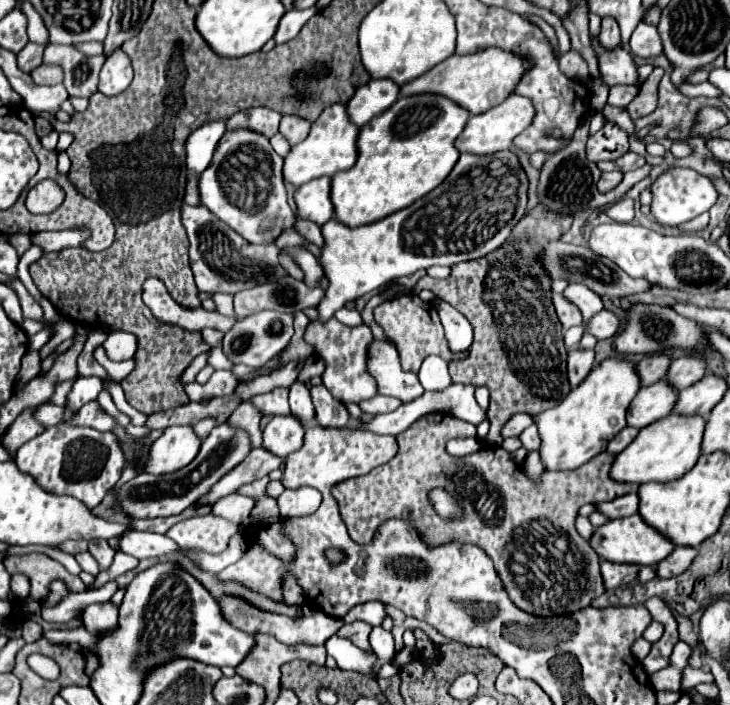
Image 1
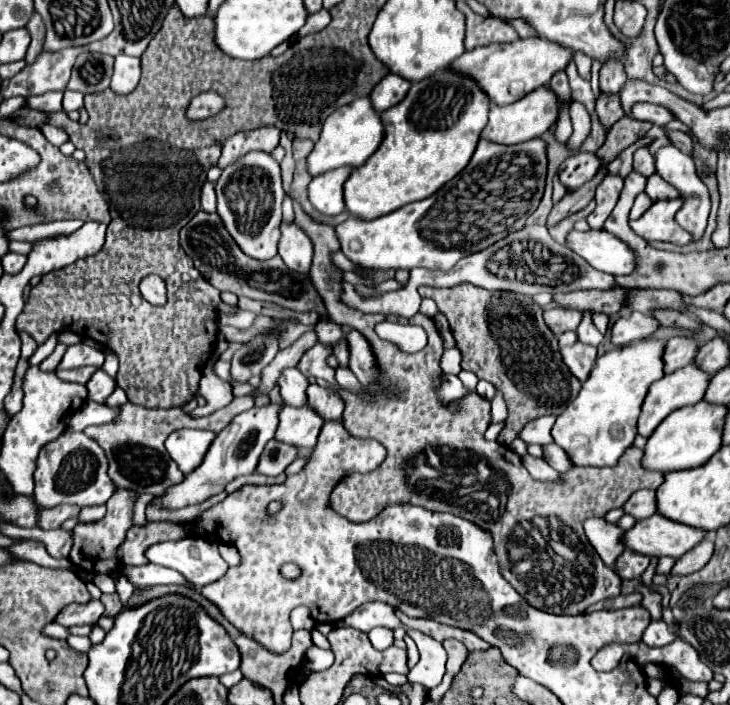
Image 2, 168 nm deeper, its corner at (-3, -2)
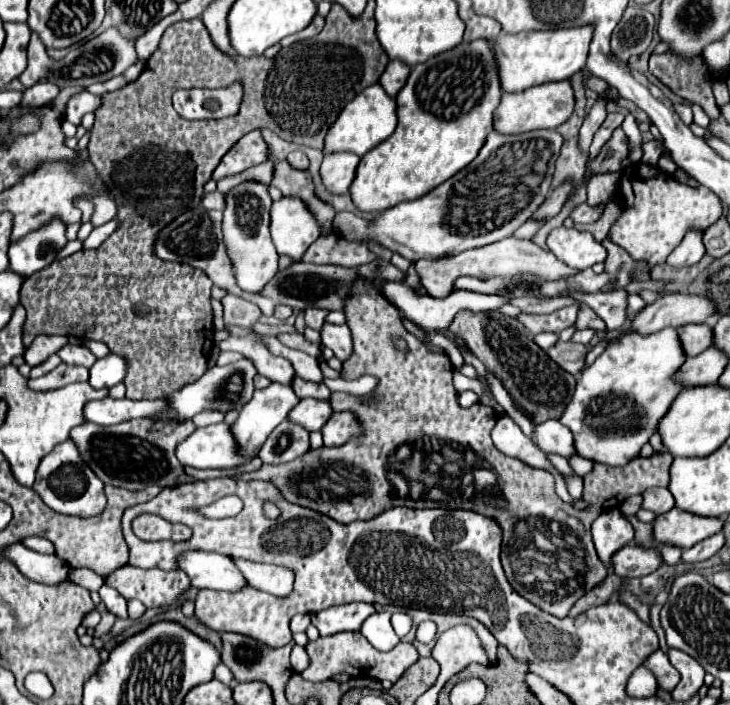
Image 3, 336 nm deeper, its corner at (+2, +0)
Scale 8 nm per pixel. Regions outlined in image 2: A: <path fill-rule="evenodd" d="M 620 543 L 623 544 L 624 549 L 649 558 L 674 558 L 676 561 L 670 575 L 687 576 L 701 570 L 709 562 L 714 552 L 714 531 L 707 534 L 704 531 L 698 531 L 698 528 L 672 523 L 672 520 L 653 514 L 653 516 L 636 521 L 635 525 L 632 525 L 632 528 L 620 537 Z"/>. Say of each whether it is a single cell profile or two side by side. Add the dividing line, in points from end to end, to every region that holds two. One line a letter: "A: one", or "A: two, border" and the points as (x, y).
A: two, border (707, 534), (685, 553), (675, 558)

